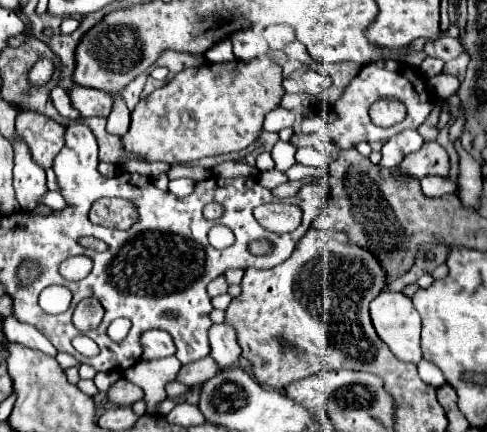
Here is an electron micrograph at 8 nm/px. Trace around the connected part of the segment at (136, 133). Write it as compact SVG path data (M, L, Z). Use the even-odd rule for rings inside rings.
M261 57L253 61L231 61L231 63L205 63L195 69L185 69L177 73L167 85L155 89L149 97L141 99L131 113L131 129L121 137L125 151L145 159L163 163L189 163L203 159L207 155L221 155L231 151L241 151L251 145L261 129L263 117L271 109L279 107L285 89L281 85L281 67L273 61Z

